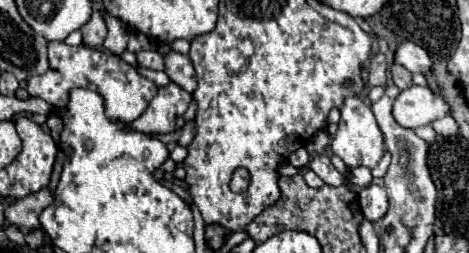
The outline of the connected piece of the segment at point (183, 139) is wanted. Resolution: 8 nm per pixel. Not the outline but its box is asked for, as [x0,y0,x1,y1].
[156,122,196,146]

